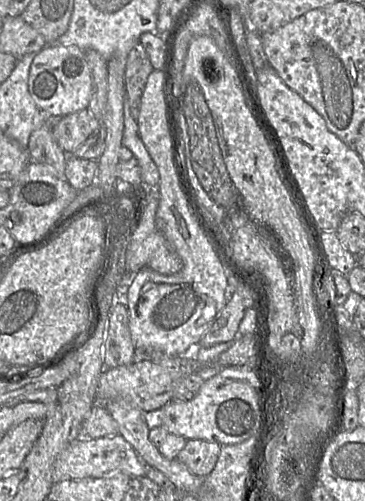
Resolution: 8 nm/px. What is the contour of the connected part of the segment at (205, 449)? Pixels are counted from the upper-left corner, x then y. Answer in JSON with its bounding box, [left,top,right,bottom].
[176,439,222,477]

